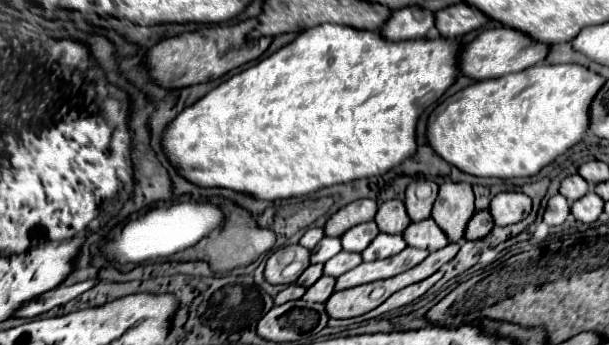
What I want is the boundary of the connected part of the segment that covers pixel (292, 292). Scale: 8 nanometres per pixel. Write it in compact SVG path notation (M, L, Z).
M289 285L289 287L285 287L277 297L275 297L275 305L283 305L283 303L287 303L287 301L293 301L293 299L301 299L303 295L305 295L305 287L301 287L301 285Z

